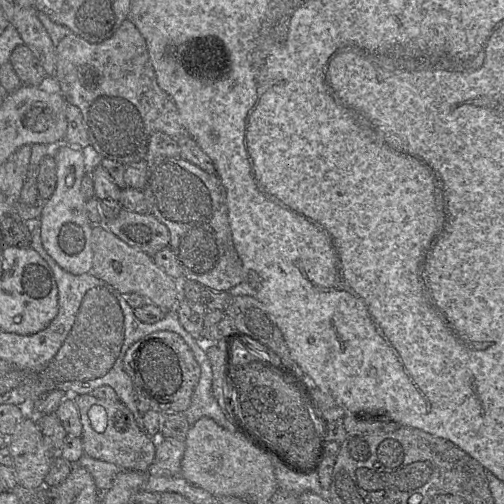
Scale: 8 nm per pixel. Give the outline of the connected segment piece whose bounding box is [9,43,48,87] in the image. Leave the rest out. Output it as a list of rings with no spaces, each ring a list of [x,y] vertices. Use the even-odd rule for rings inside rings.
[[[24,43],[12,51],[9,62],[22,85],[38,87],[48,77],[33,51]]]

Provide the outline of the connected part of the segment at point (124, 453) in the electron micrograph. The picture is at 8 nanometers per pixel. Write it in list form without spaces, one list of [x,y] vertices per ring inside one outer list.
[[[93,394],[68,395],[73,396],[74,402],[78,408],[80,421],[82,424],[82,444],[85,455],[113,463],[122,470],[132,470],[138,472],[147,472],[155,457],[155,442],[137,425],[132,412],[118,399],[106,400],[99,399]]]

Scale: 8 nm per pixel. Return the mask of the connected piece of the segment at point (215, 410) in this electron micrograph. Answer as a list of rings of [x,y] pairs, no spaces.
[[[188,343],[188,346],[194,353],[201,370],[190,406],[184,412],[188,424],[191,426],[201,417],[209,417],[218,425],[234,430],[212,394],[212,369],[206,352],[201,347],[195,348],[192,343]]]

